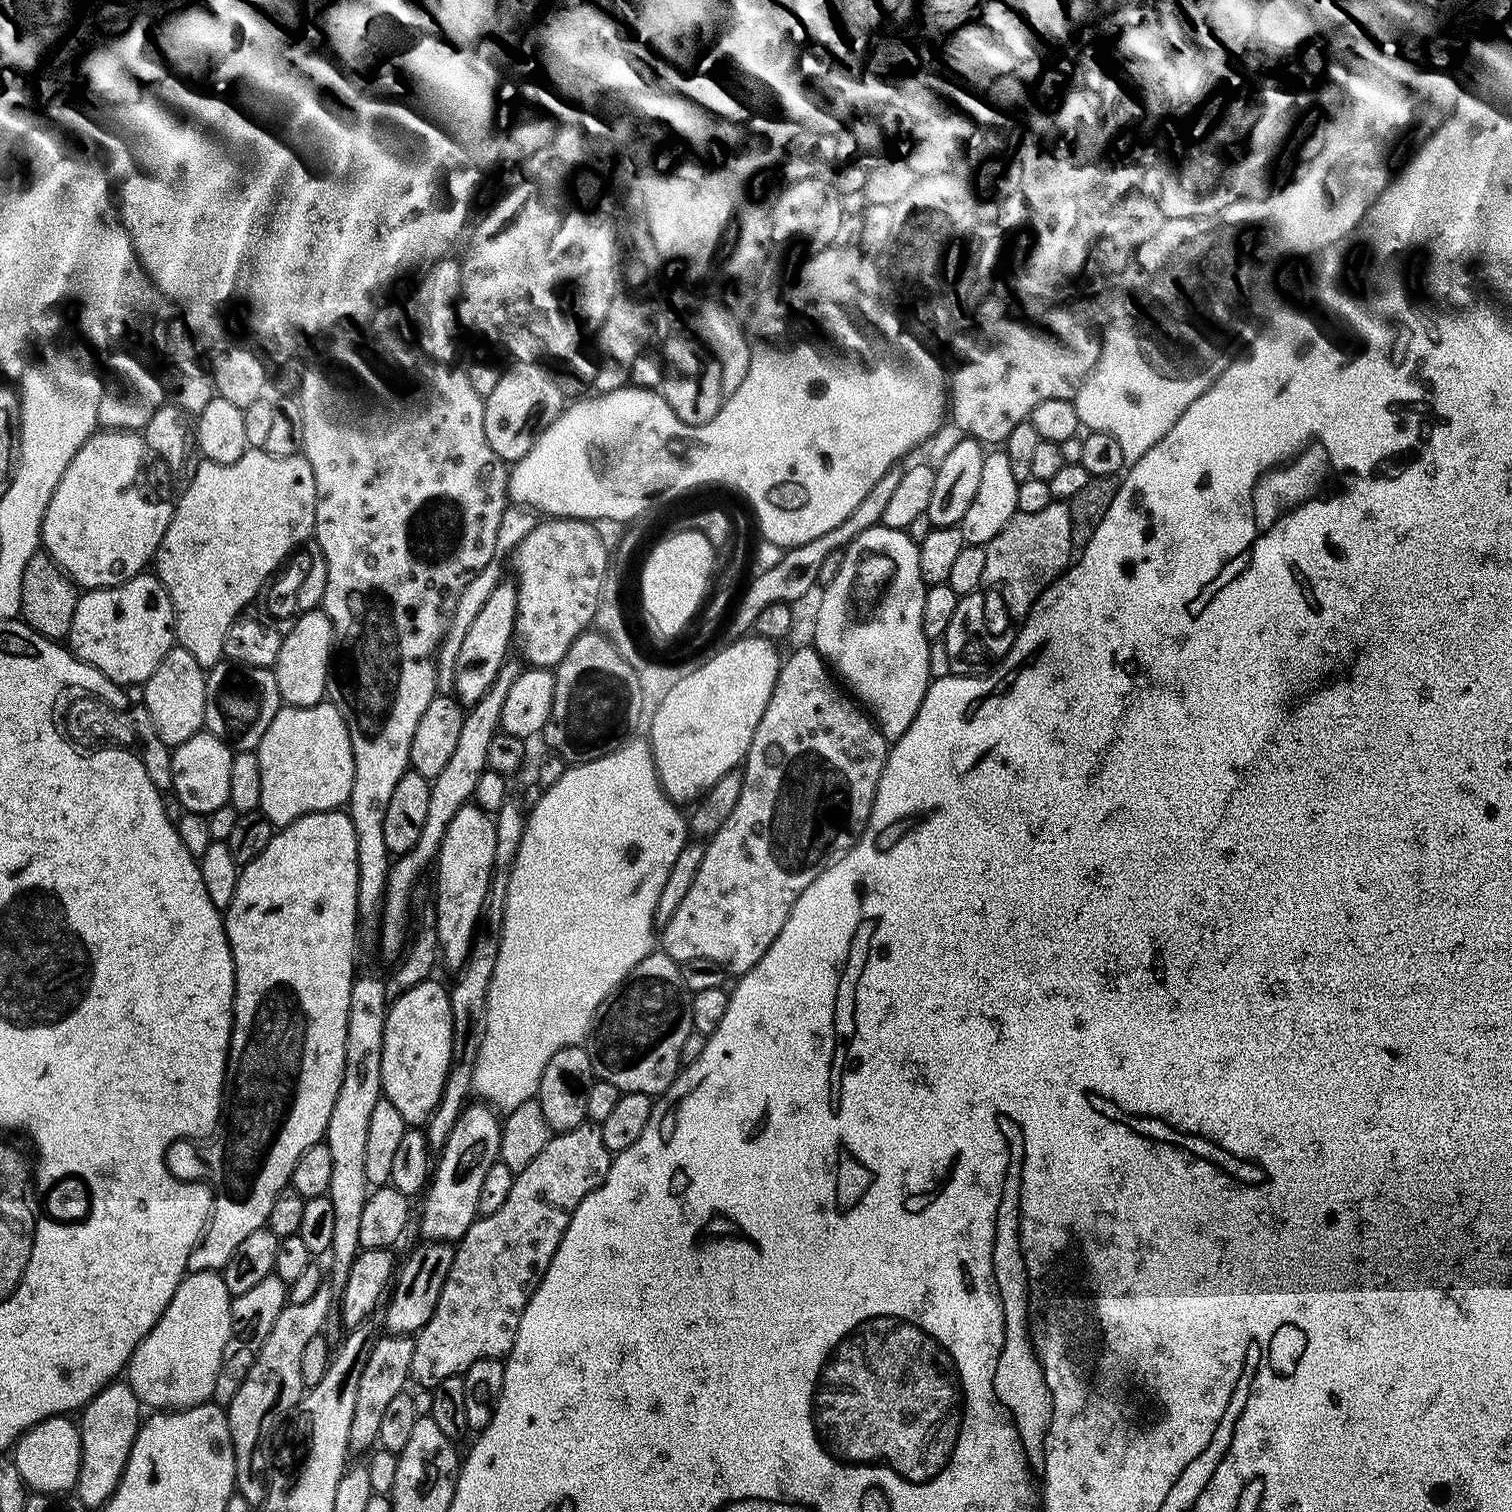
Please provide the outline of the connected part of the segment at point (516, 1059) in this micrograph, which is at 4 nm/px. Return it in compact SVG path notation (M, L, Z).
M629 739L597 760L565 767L562 778L543 789L539 793L540 801L533 806L532 812L530 808L527 813L522 846L512 867L504 907L504 923L498 932L500 949L488 991L486 1038L482 1038L482 1046L478 1050L478 1058L472 1071L472 1092L480 1095L481 1097L477 1097L493 1109L511 1110L522 1106L522 1102L533 1099L540 1091L540 1079L542 1070L546 1070L546 1062L550 1062L550 1058L554 1058L558 1050L579 1045L587 1037L588 1029L592 1026L592 1015L596 1013L598 1006L628 977L630 970L634 970L634 966L638 966L638 962L642 962L642 958L646 958L653 951L652 932L654 933L658 894L662 894L662 886L666 886L666 877L670 875L678 854L682 854L684 845L689 843L690 829L685 813L680 813L676 809L679 807L664 793L652 761L649 741L636 739Z

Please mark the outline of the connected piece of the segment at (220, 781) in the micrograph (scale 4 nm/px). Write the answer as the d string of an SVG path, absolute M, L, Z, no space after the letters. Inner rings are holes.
M201 730L194 738L186 738L186 742L172 749L172 786L176 792L179 806L186 812L197 812L203 816L217 811L228 804L230 798L230 762L233 749L224 740L219 740L213 732Z

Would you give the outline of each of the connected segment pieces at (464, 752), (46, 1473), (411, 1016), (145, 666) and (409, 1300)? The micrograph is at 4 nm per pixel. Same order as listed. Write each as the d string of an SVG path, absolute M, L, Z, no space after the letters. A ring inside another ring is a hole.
M504 663L494 678L490 690L486 690L484 697L463 713L454 752L446 762L446 766L443 766L441 772L431 781L430 806L426 809L426 826L422 826L422 835L418 837L418 842L414 842L414 846L407 854L397 856L391 861L384 891L384 907L378 921L380 952L384 956L397 955L396 957L399 957L405 951L410 940L408 899L411 898L412 891L415 890L416 883L420 880L420 875L427 868L429 871L430 865L440 853L440 843L446 834L446 826L450 826L450 818L454 818L454 814L458 814L458 810L462 810L462 806L472 800L474 786L478 786L478 778L482 778L482 774L488 768L487 750L491 740L498 733L502 702L506 702L506 694L510 691L510 686L514 686L516 676L520 675L522 671L521 665L512 663Z
M67 1415L49 1416L20 1435L14 1445L18 1474L32 1492L64 1494L75 1489L80 1476L80 1430Z
M429 978L418 982L412 989L406 989L398 998L393 999L388 1005L388 1013L384 1019L384 1033L382 1034L382 1096L383 1099L390 1101L402 1114L405 1125L420 1126L431 1117L440 1104L440 1096L444 1093L444 1083L448 1080L448 1071L452 1069L452 1043L454 1042L454 1018L450 1010L450 998L448 997L449 989L440 985L436 978Z
M141 574L113 588L94 588L77 599L74 622L66 637L67 647L82 662L97 668L121 686L143 684L158 670L158 662L174 647L174 617L168 592L155 574Z
M420 1242L420 1245L409 1254L408 1261L401 1268L399 1265L398 1275L395 1277L390 1299L387 1301L388 1313L384 1316L384 1324L388 1327L385 1329L389 1333L415 1334L426 1322L430 1322L438 1306L442 1286L450 1274L453 1251L453 1245L448 1242Z

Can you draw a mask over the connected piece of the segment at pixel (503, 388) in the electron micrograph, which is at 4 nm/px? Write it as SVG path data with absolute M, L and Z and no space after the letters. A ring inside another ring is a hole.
M522 360L509 365L501 371L494 391L484 397L484 429L486 442L490 442L490 450L494 450L496 457L515 462L528 453L540 429L564 411L566 392L560 382L544 370L543 363Z

